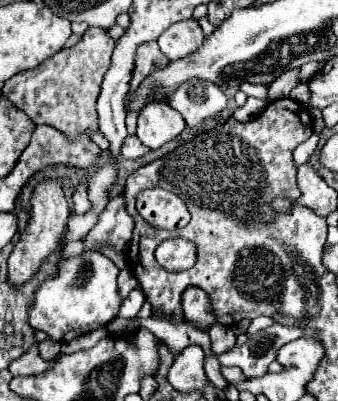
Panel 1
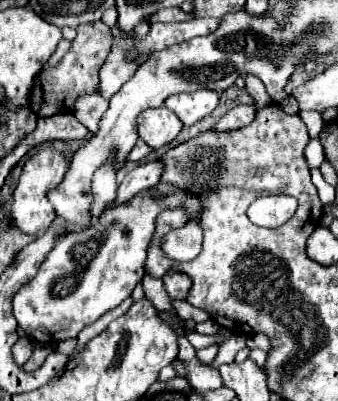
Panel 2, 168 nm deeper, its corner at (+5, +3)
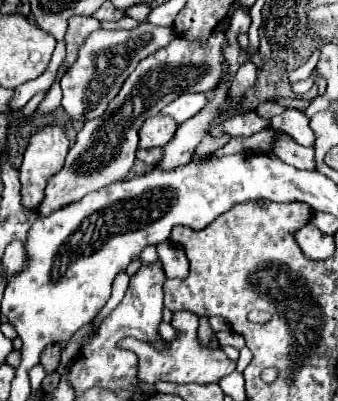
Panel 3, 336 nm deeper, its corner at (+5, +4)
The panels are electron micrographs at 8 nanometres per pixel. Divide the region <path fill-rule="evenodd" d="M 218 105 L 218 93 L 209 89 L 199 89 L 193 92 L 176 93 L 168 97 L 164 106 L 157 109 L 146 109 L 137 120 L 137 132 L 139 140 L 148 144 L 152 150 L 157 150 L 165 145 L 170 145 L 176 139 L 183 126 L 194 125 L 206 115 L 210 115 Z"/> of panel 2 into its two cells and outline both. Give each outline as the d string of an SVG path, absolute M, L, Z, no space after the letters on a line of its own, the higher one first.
M209 89L193 92L176 93L168 97L164 106L176 113L183 126L194 125L206 115L210 115L218 105L218 93Z
M166 106L146 109L137 120L139 140L148 144L152 150L170 145L183 129L180 119Z

